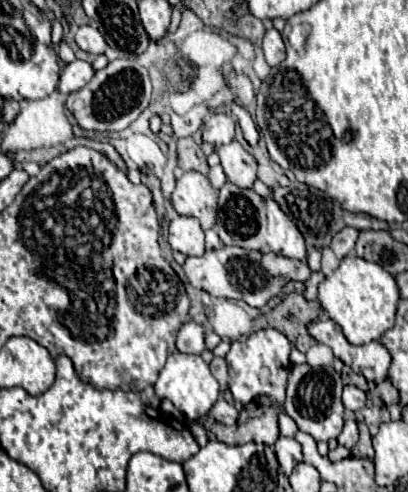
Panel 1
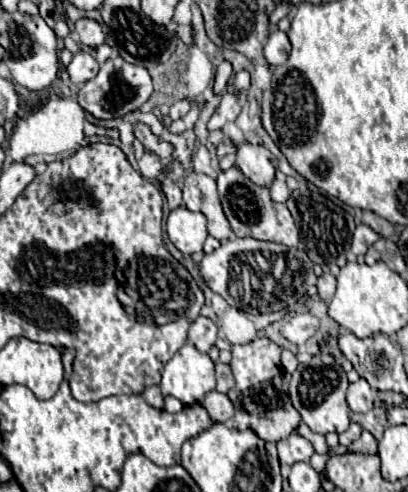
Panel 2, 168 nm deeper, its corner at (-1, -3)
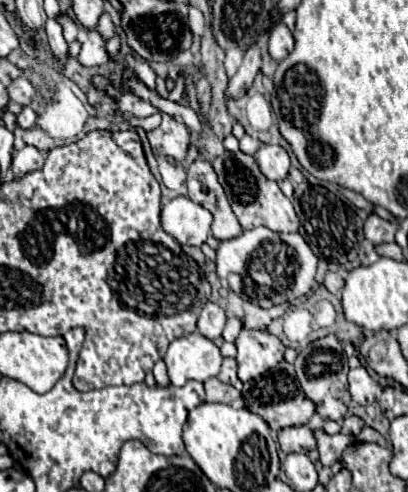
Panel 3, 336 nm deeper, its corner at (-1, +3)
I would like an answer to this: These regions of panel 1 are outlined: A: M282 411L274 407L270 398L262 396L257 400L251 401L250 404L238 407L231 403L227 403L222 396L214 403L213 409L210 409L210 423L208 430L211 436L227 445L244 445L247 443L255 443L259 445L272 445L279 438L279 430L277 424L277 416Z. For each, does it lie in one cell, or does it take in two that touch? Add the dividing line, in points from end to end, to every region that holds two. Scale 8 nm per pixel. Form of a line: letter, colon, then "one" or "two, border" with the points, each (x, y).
A: two, border (239, 409), (237, 420), (233, 425), (224, 425), (220, 422), (212, 421)

